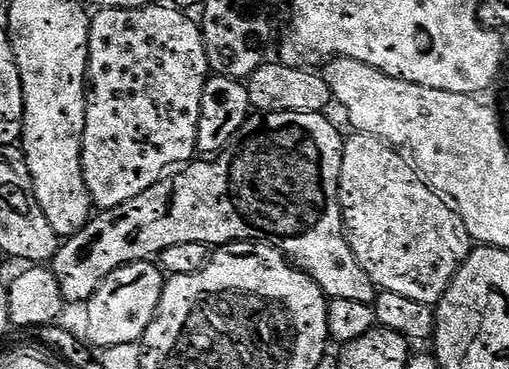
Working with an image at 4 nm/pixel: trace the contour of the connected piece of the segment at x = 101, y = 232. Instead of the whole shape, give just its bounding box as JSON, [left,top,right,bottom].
[50,112,378,303]

